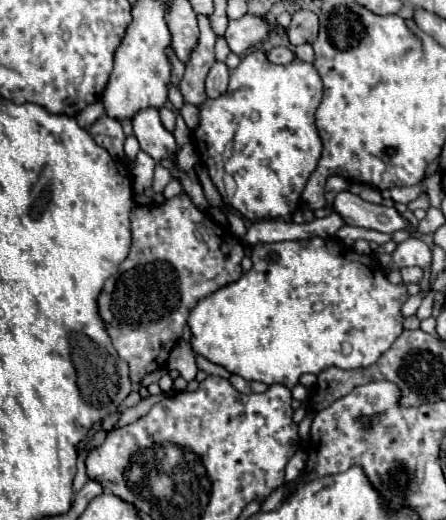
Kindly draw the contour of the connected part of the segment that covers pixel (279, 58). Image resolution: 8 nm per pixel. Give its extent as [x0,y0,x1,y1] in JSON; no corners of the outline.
[267,45,295,63]

